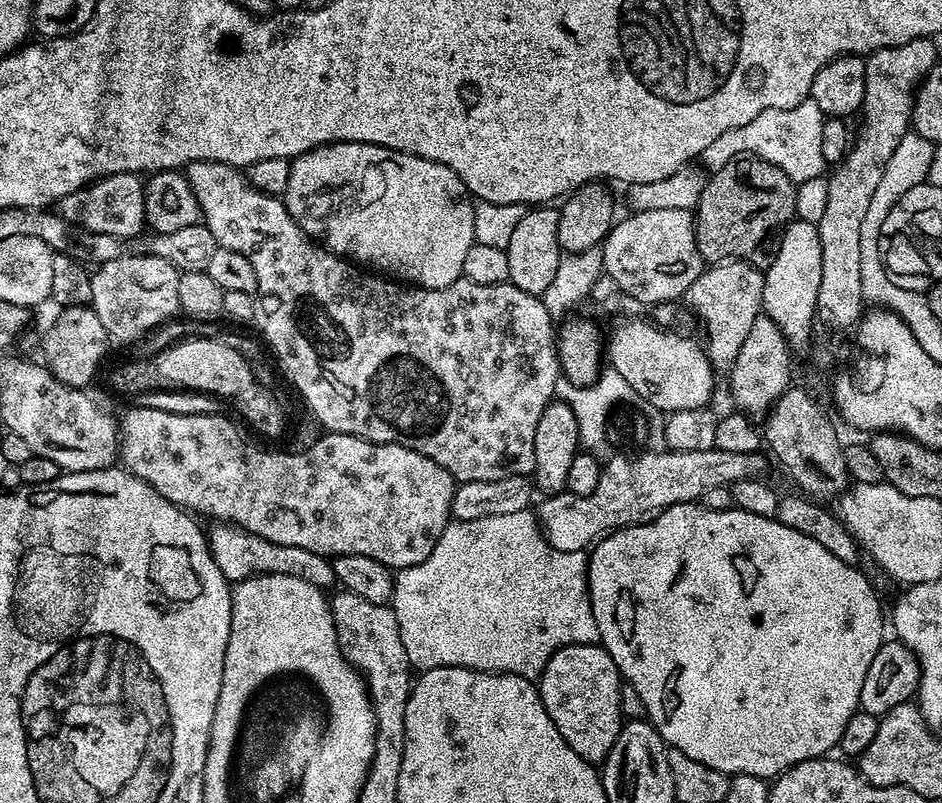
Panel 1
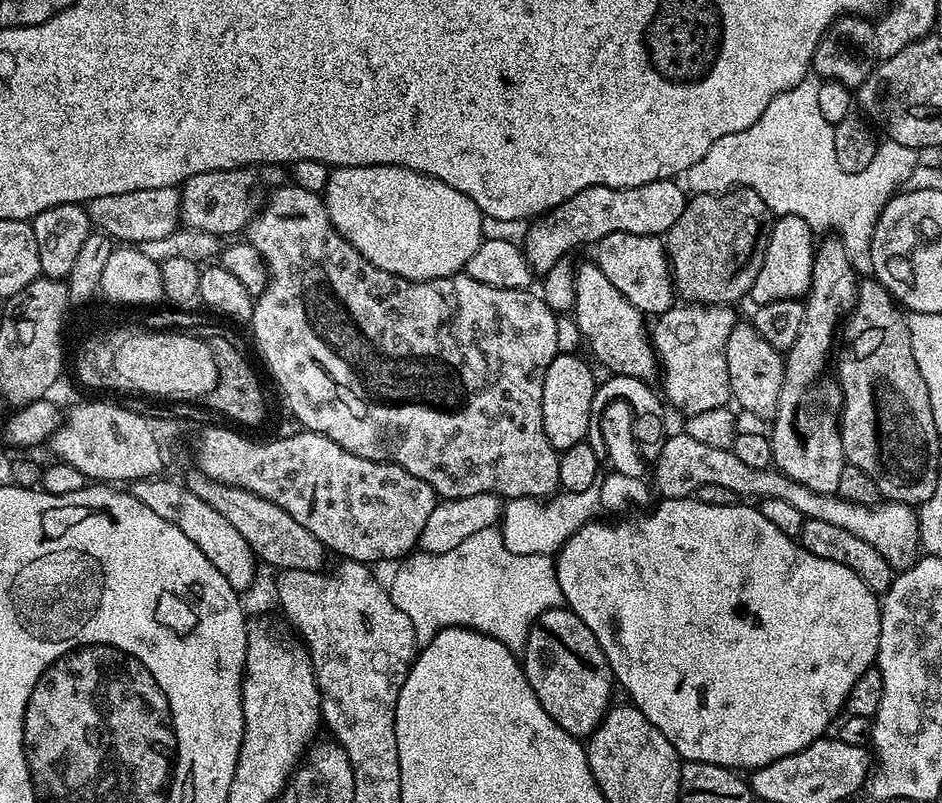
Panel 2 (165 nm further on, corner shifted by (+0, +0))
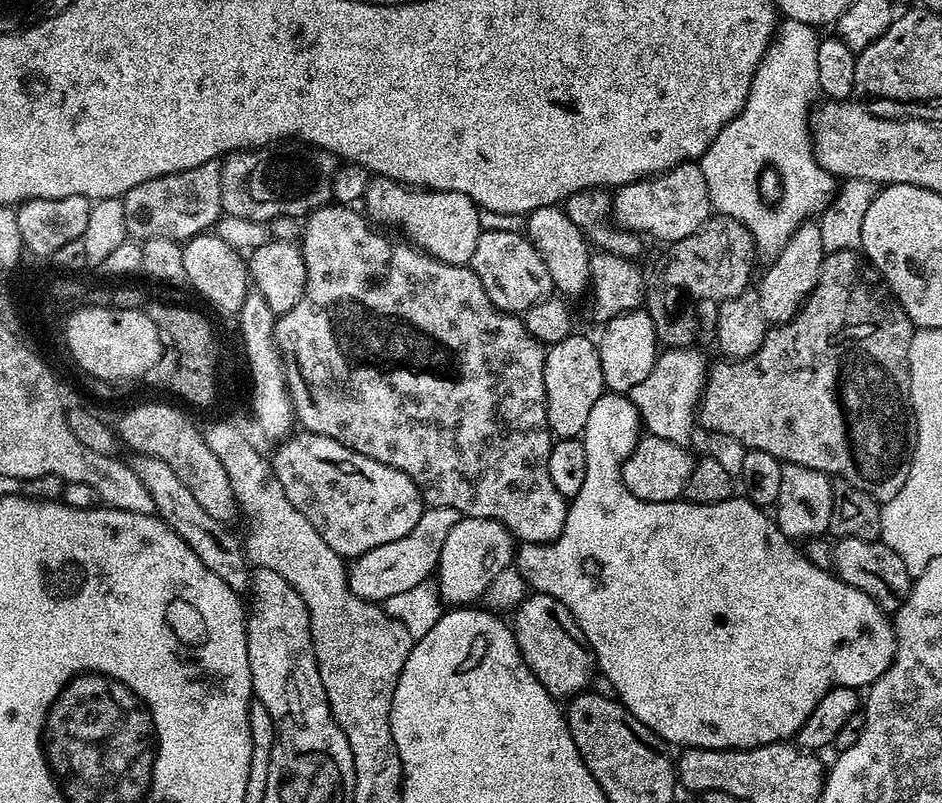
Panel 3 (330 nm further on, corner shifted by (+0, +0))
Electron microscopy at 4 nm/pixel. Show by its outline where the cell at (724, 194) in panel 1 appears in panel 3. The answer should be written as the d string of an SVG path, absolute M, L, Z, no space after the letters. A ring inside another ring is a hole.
M716 214L694 234L673 241L667 248L668 252L647 277L644 308L653 319L663 345L690 346L696 342L699 332L715 327L722 302L749 289L752 266L756 263L755 244L740 220ZM680 293L690 296L695 309L688 308L675 317L668 302L676 301Z

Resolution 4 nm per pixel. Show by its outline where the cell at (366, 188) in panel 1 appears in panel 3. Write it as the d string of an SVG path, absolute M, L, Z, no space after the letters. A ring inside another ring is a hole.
M372 178L364 192L362 208L377 225L393 224L401 228L415 247L434 259L447 264L471 265L474 246L478 246L482 231L481 209L466 194L417 190L398 180Z

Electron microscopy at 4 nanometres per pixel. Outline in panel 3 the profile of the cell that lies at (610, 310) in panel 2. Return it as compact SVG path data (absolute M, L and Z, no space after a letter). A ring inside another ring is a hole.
M553 206L539 208L529 212L526 217L526 235L528 241L538 250L538 258L546 262L546 270L552 279L552 287L561 297L580 296L589 291L592 279L590 278L590 262L593 253L581 228L574 226L565 214L563 207Z

